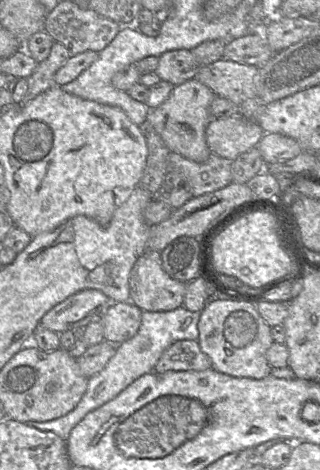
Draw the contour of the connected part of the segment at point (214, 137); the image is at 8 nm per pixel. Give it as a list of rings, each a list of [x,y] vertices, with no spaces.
[[[240,114],[212,118],[206,128],[206,142],[211,153],[233,161],[256,147],[263,135],[256,121]]]

